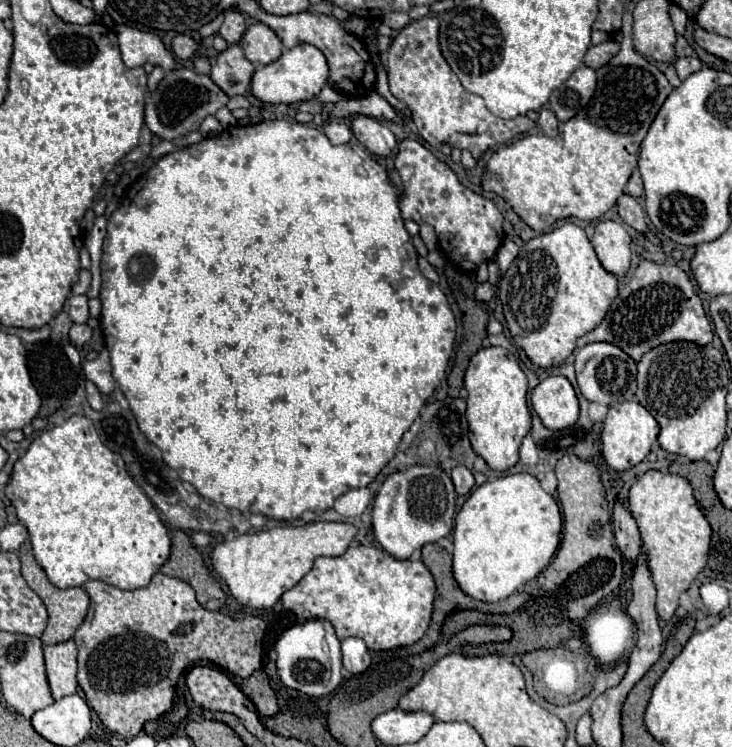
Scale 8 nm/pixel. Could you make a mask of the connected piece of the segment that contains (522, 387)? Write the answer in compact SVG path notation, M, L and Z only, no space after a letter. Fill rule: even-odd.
M504 347L480 349L466 369L464 387L468 391L466 419L470 425L472 449L494 471L508 471L518 463L518 447L532 427L526 391L528 379L516 357Z

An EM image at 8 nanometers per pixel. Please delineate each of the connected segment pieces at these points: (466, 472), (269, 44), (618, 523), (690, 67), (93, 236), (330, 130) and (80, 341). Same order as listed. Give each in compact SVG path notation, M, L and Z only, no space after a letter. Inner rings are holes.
M454 467L450 477L454 481L454 487L456 487L458 495L468 495L472 491L472 487L474 487L474 475L470 473L470 469L466 469L466 467Z
M260 21L246 29L240 39L240 47L254 65L268 65L282 55L282 41L268 25Z
M616 503L612 521L614 521L614 537L620 553L630 561L632 567L636 567L636 559L640 557L640 549L642 549L642 539L632 513L624 509L622 503Z
M692 55L692 57L678 57L678 61L674 63L674 67L678 71L678 77L684 81L688 75L700 71L702 63L700 63L700 59L696 55Z
M104 215L98 216L95 219L94 226L85 239L85 246L89 251L91 258L91 274L92 282L89 292L86 294L88 299L99 297L102 284L101 278L101 258L102 245L104 237L106 237L107 219Z
M332 121L324 127L324 133L326 137L330 139L330 143L334 145L340 145L340 143L348 143L352 139L352 131L348 125L340 125L338 121Z
M80 323L72 325L72 329L70 329L70 341L76 347L82 347L84 343L88 343L90 337L92 337L92 329L88 325L80 325Z

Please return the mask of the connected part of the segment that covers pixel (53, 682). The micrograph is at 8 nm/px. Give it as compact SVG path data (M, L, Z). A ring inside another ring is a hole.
M74 639L44 647L46 675L52 697L58 701L60 697L78 693L76 681L76 643Z

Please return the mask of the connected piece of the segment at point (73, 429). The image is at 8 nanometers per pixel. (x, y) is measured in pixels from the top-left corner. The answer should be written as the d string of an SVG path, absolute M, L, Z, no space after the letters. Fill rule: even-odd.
M72 415L70 419L66 419L62 425L56 425L52 429L40 431L34 441L30 443L28 451L14 463L12 475L10 475L10 483L6 485L6 497L12 501L14 509L16 509L16 517L18 521L28 529L30 541L32 541L32 549L34 549L34 557L38 561L38 565L46 571L50 583L54 583L60 589L68 589L68 587L78 587L82 583L86 583L88 579L98 579L104 581L108 585L114 585L118 589L140 589L144 585L150 583L152 575L166 563L166 559L170 557L170 539L168 539L168 531L162 525L152 501L148 499L148 495L132 481L132 477L126 471L126 465L122 461L122 457L118 453L112 453L98 437L92 421L88 417L82 415Z

